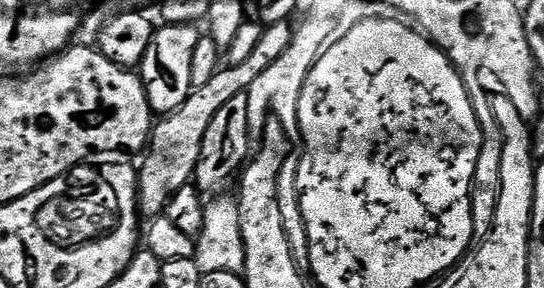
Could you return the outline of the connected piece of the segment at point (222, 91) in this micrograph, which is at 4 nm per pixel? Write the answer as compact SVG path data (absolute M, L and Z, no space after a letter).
M289 22L277 23L265 28L260 45L240 65L223 66L208 81L208 85L200 85L191 90L190 96L170 115L163 115L153 124L148 140L146 160L140 163L138 173L138 206L143 216L158 217L165 212L170 201L179 191L193 180L194 170L200 161L200 145L204 145L204 133L208 133L208 125L212 125L212 117L232 97L244 95L250 90L252 81L268 69L288 49L294 36Z

